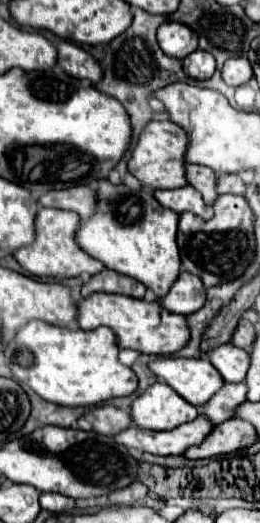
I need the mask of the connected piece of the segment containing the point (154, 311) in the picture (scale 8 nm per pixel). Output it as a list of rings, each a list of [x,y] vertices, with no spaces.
[[[91,294],[77,302],[77,324],[81,330],[95,330],[99,326],[107,326],[117,336],[119,348],[133,348],[143,354],[153,356],[169,356],[183,348],[189,340],[189,330],[185,316],[167,312],[157,302],[135,300],[119,294]]]

